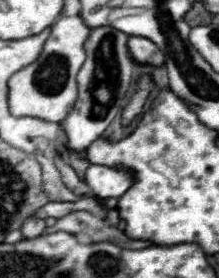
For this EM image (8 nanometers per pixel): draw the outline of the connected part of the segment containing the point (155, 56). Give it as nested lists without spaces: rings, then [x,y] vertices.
[[[128,37],[128,49],[132,59],[140,65],[148,65],[148,67],[164,65],[162,51],[146,37]]]

